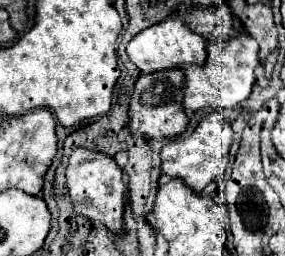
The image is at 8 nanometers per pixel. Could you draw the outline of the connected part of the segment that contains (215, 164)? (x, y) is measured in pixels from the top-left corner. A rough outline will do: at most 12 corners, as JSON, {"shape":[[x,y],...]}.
{"shape":[[213,111],[161,149],[195,193],[227,169],[231,125]]}

